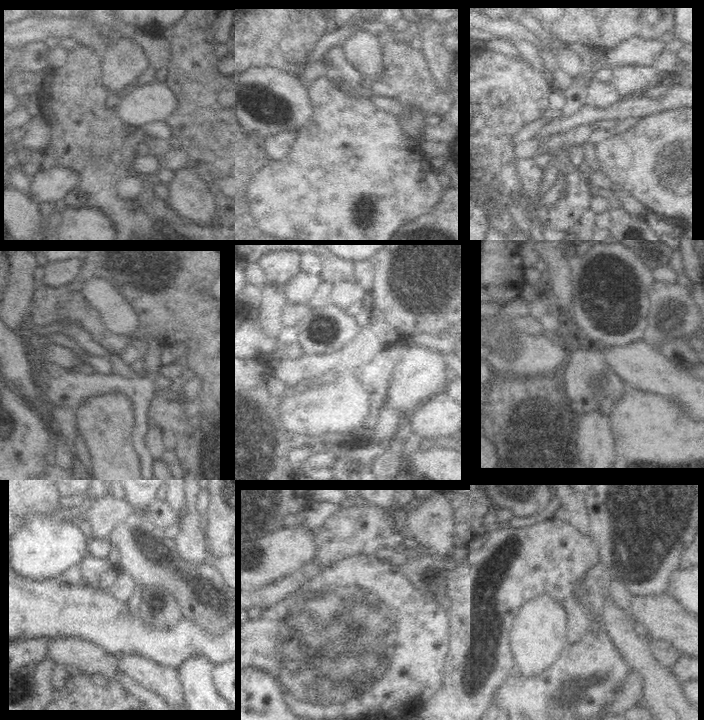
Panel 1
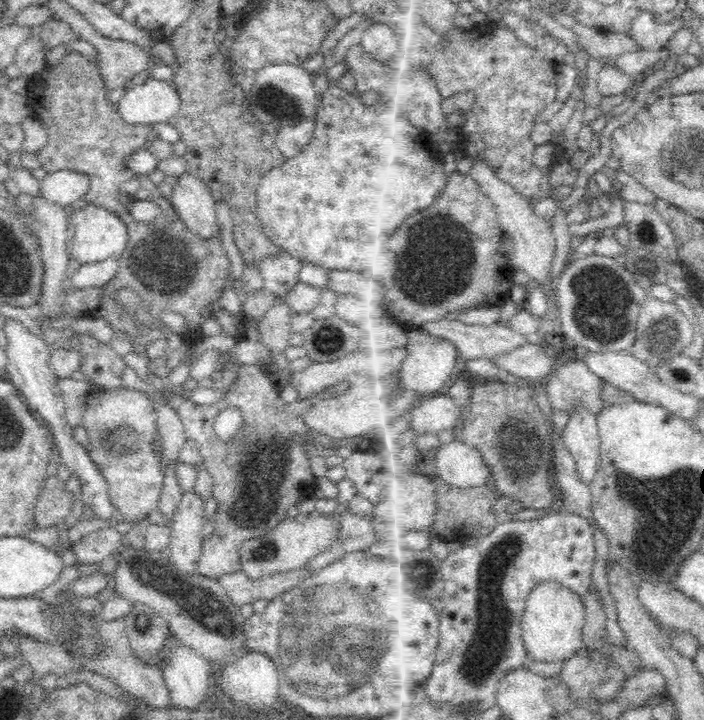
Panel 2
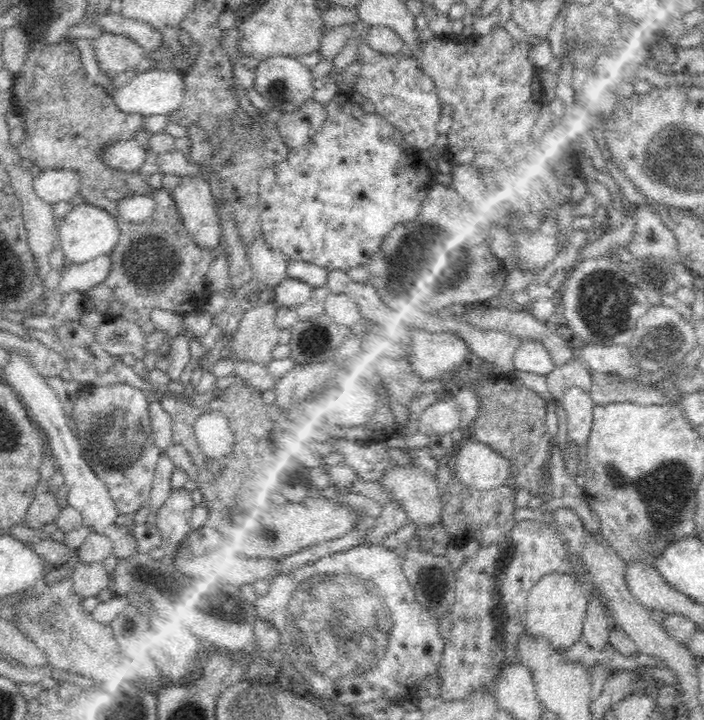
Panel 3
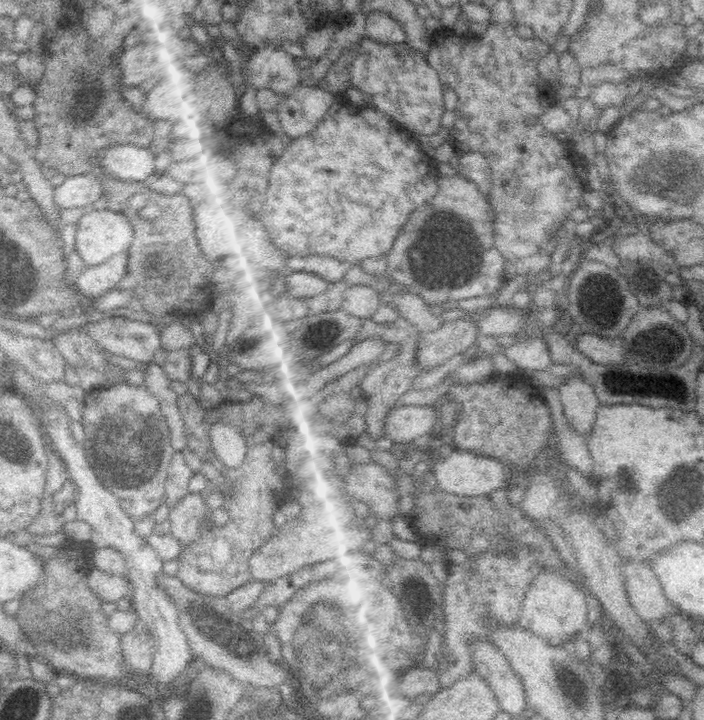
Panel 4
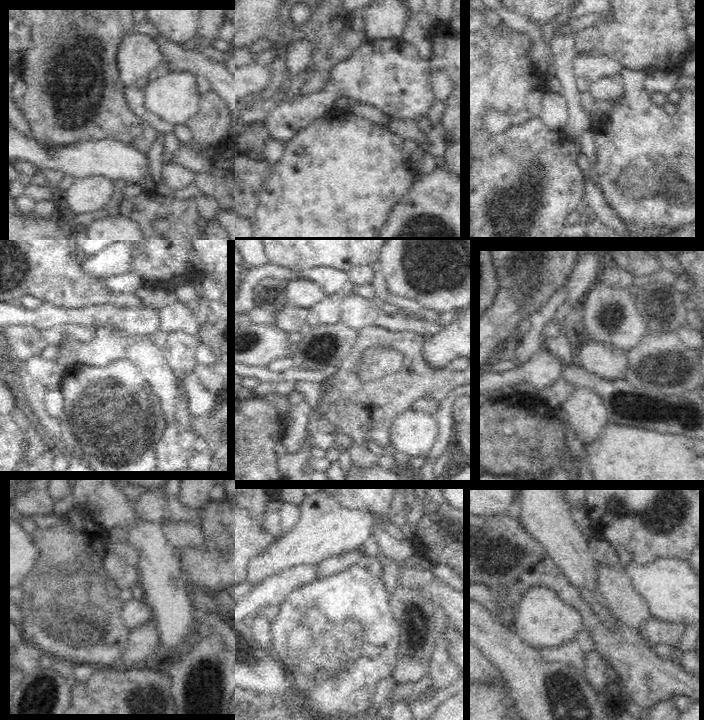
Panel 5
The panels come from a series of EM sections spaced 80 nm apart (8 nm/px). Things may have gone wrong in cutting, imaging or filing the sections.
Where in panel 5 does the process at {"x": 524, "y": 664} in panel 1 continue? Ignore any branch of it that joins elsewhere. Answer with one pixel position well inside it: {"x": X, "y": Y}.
{"x": 543, "y": 621}

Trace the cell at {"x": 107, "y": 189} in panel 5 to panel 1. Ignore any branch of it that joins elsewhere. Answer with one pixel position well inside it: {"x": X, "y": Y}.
{"x": 52, "y": 186}

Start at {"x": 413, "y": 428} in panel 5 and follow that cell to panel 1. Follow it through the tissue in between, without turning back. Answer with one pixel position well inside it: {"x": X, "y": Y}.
{"x": 442, "y": 416}

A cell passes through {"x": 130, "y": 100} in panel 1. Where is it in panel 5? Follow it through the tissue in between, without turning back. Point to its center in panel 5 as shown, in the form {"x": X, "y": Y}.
{"x": 175, "y": 97}

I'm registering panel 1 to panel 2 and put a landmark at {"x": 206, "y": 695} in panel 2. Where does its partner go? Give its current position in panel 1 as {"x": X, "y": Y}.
{"x": 212, "y": 685}

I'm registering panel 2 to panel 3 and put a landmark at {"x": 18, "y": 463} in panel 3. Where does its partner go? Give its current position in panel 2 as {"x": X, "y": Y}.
{"x": 19, "y": 462}

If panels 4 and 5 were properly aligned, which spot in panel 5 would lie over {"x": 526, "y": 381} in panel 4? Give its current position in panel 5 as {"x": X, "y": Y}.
{"x": 535, "y": 402}

